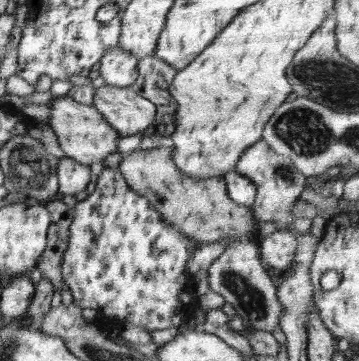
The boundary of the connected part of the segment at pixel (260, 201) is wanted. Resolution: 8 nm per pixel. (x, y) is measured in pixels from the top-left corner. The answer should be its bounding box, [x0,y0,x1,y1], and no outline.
[235,138,309,229]

